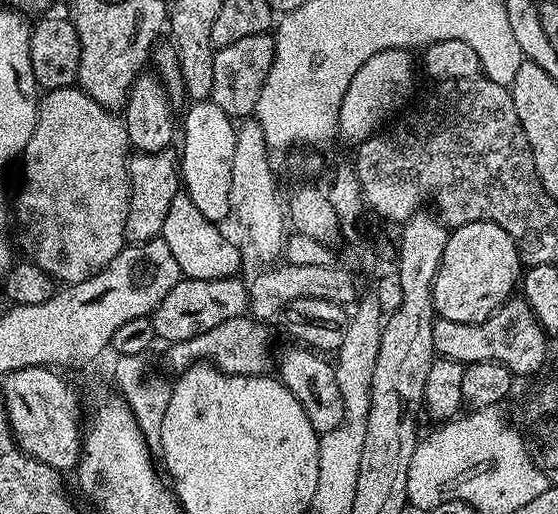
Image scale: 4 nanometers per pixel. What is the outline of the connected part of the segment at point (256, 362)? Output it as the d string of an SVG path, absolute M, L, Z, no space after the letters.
M249 315L225 320L220 326L196 338L170 344L167 347L166 364L174 374L181 374L190 365L207 360L219 372L227 372L230 376L261 376L269 373L272 368L272 364L266 361L266 343L270 340L270 332L266 328L269 327L265 323Z

